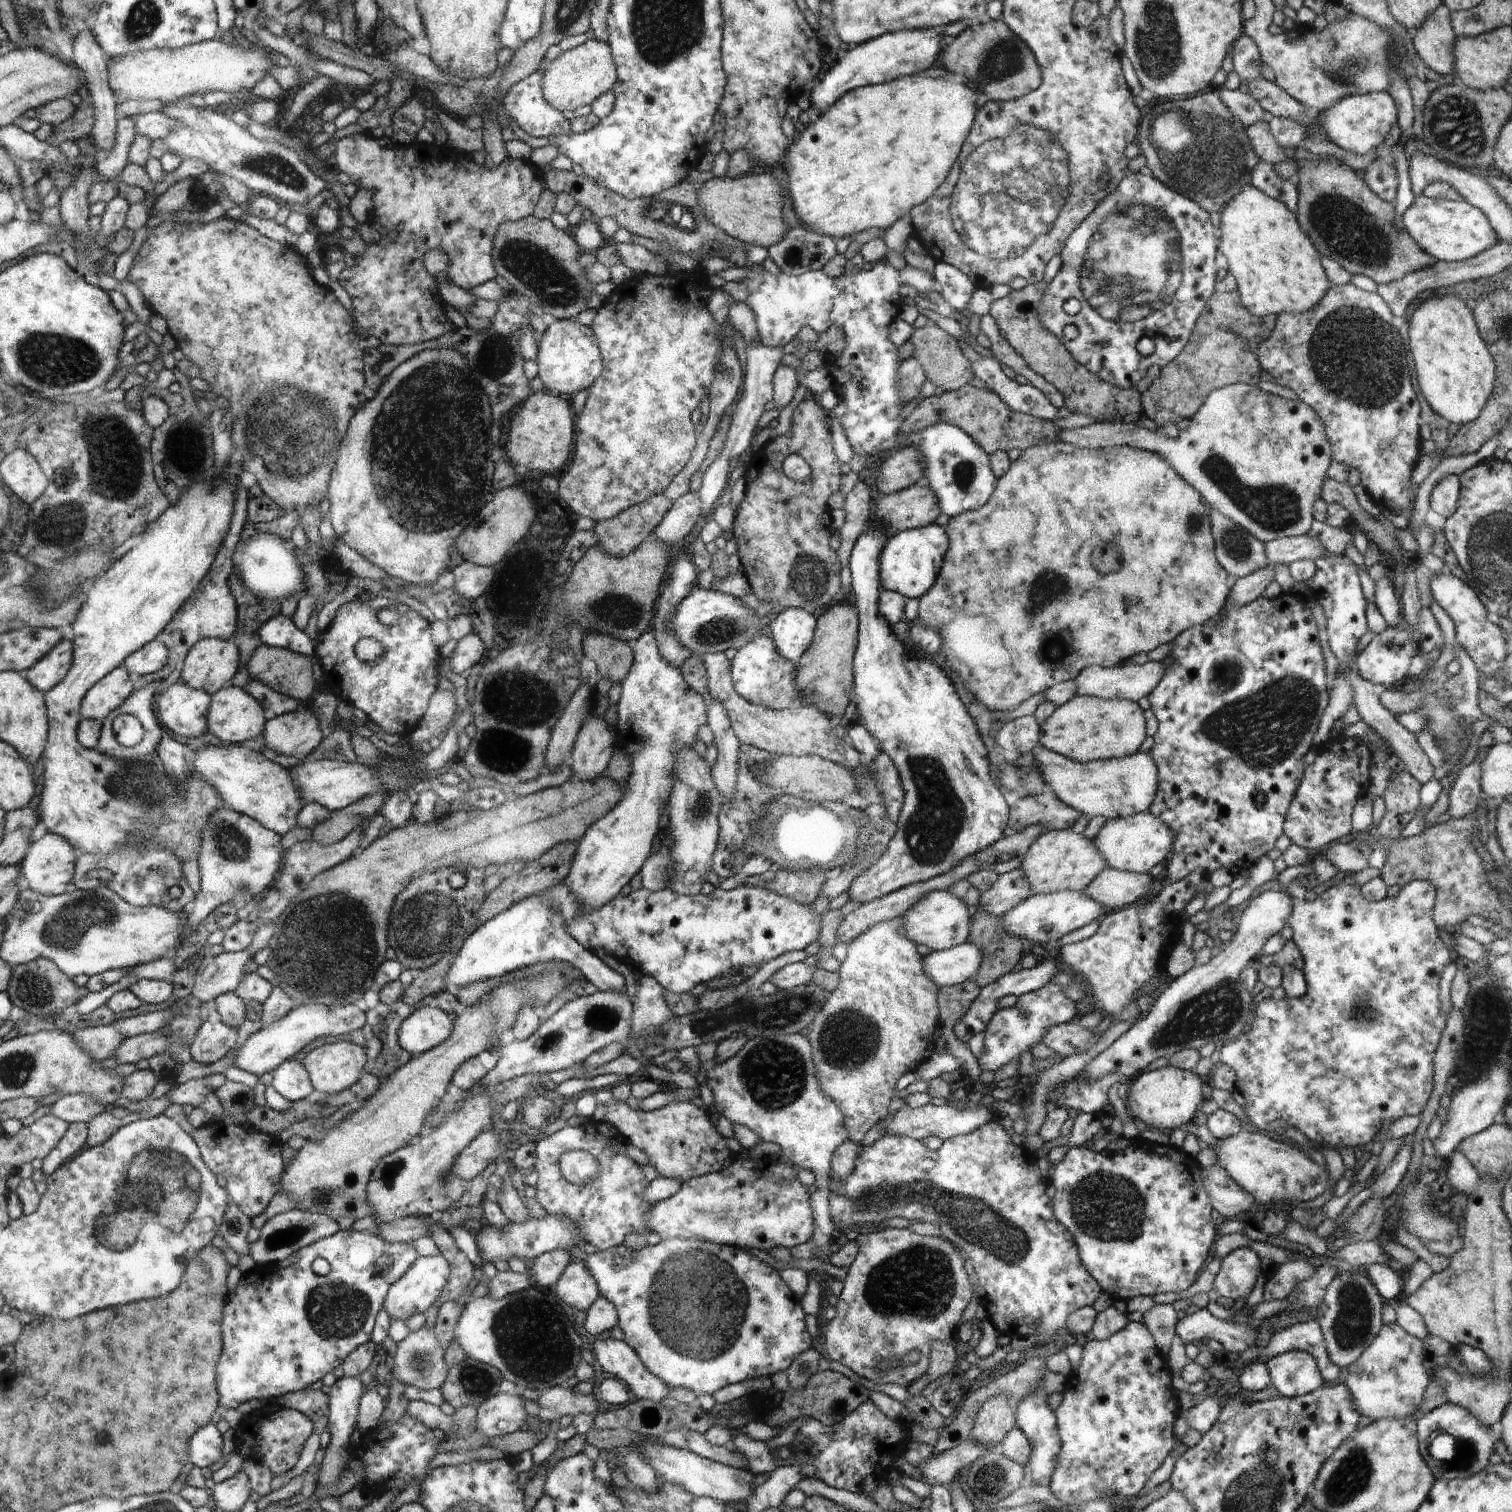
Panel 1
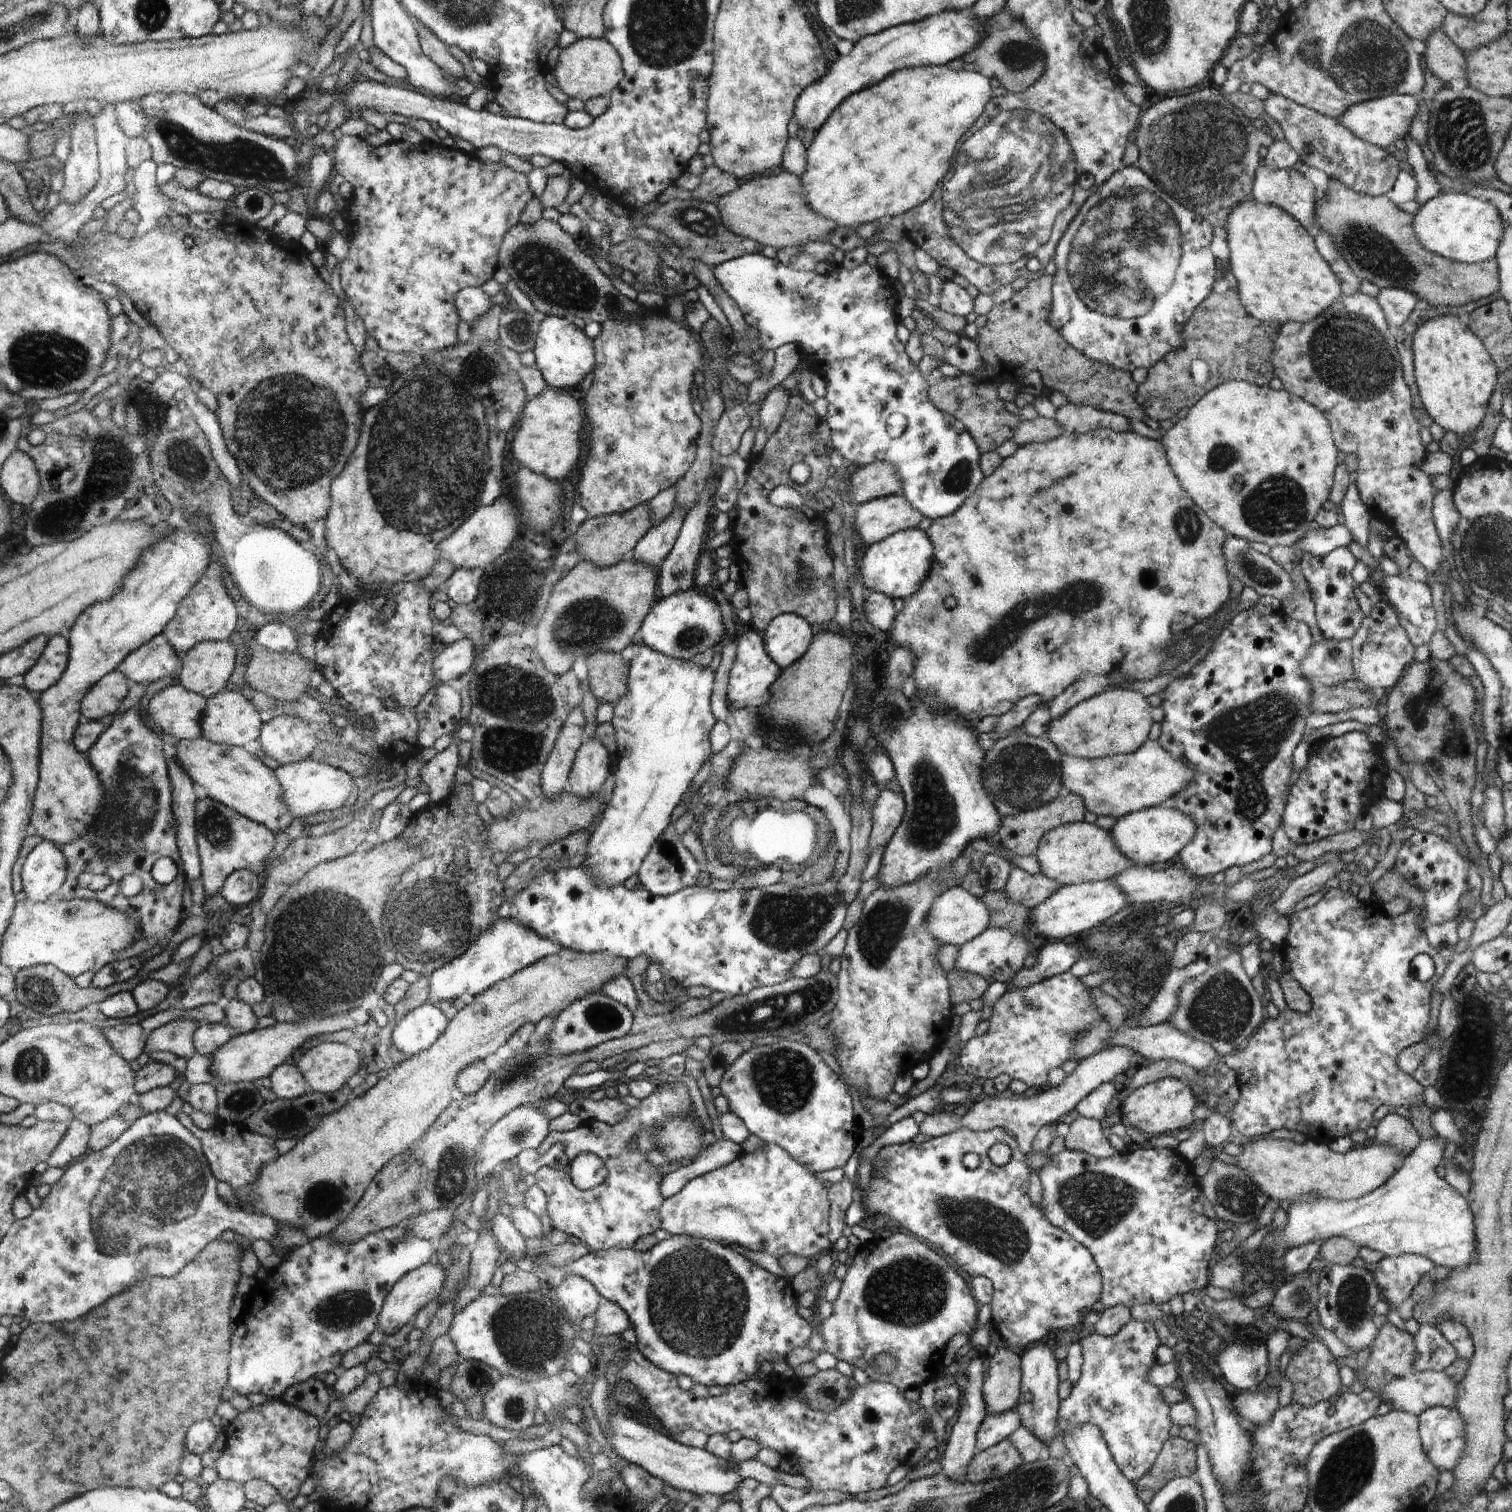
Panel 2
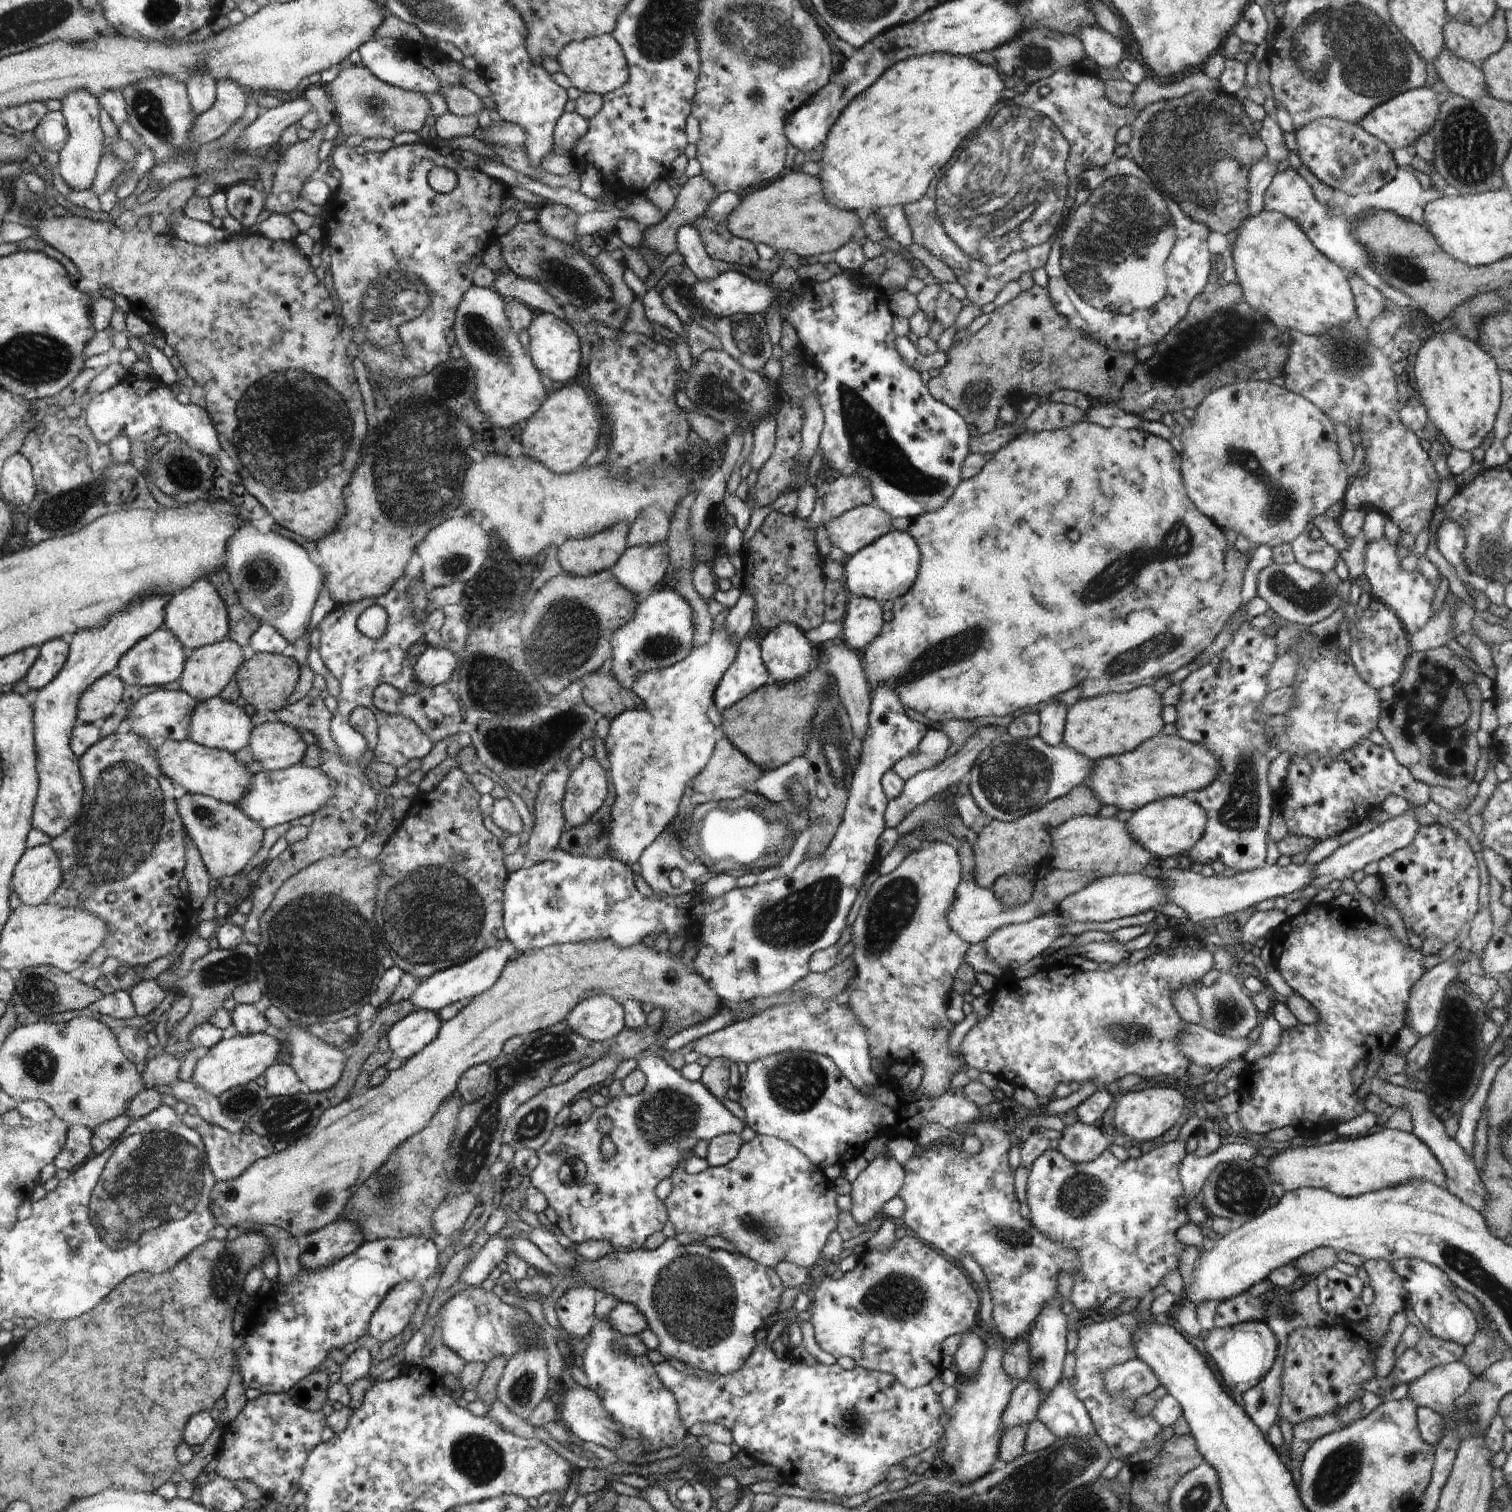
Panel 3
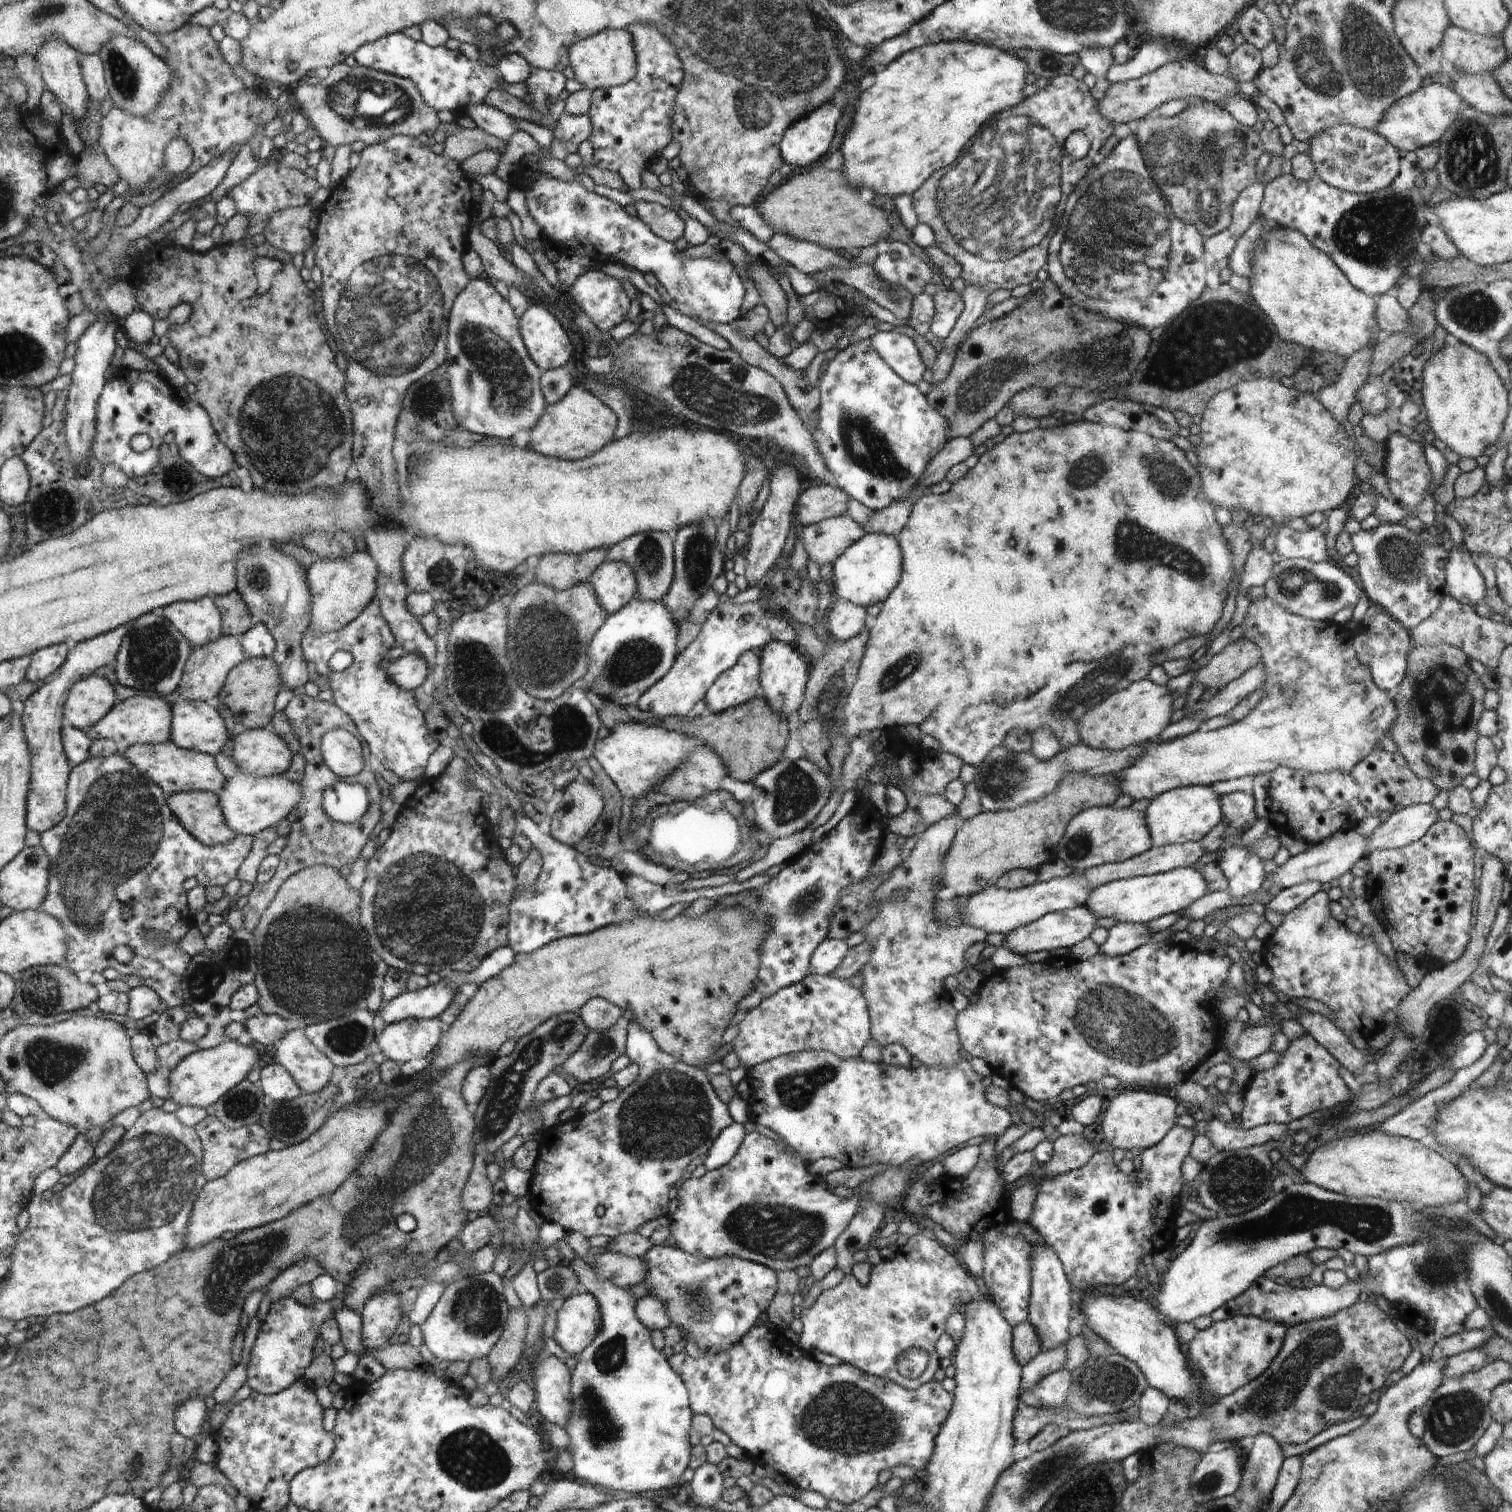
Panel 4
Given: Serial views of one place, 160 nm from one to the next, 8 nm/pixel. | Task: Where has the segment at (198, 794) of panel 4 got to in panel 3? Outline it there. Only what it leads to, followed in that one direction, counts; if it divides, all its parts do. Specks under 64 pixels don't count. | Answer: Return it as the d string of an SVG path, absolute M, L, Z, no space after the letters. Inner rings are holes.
M182 792L177 799L179 816L183 817L187 838L196 846L209 878L222 881L238 875L262 846L262 825L250 820L236 805L212 799L210 796Z

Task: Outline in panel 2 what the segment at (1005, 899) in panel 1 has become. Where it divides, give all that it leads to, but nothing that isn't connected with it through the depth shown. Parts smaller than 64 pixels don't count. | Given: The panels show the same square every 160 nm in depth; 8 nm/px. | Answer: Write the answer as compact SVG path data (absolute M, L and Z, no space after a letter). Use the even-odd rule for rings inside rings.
M1015 867L1011 869L1008 882L1003 890L1012 902L1026 904L1028 909L1032 909L1040 902L1044 902L1050 894L1054 894L1058 888L1058 884L1046 874L1039 873L1031 876L1028 872Z

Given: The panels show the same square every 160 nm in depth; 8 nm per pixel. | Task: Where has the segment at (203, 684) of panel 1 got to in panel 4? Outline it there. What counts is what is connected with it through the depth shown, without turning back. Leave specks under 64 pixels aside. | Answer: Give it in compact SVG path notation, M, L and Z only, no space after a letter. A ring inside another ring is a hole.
M221 636L215 642L205 647L195 648L186 662L184 673L177 690L188 701L203 701L214 703L216 696L223 691L224 684L232 668L244 661L244 650L239 638Z

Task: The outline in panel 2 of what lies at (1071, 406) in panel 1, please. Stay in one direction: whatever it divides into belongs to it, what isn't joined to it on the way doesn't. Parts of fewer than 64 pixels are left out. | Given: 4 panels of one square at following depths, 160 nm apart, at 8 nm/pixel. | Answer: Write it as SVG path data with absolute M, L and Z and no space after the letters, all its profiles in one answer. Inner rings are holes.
M1043 275L1040 278L1030 280L1026 288L1015 292L1011 300L1003 304L995 305L988 316L988 322L984 328L978 330L976 338L972 342L978 346L978 352L982 356L982 366L976 372L961 372L960 375L944 377L939 381L932 381L930 385L930 400L942 412L951 413L967 426L971 436L978 444L982 453L996 451L996 448L1012 439L1016 426L1020 424L1021 418L1004 410L1000 398L996 396L998 384L1008 380L1010 376L1016 376L1018 381L1032 371L1040 373L1044 390L1049 393L1060 391L1068 398L1069 404L1074 406L1092 406L1096 410L1115 413L1128 419L1136 419L1144 422L1147 415L1136 403L1137 383L1131 378L1131 373L1100 364L1090 357L1084 356L1074 345L1068 344L1062 334L1051 324L1051 294L1052 277Z

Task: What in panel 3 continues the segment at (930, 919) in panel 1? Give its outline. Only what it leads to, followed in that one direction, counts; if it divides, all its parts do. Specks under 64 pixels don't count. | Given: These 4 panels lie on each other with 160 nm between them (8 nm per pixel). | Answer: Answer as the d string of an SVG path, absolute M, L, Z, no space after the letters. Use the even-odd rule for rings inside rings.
M962 879L962 883L958 887L958 898L948 915L948 921L951 928L959 933L959 936L973 945L984 942L988 936L1007 927L1008 924L1026 923L1034 918L1042 917L1048 912L1055 912L1057 907L1056 902L1045 895L1042 895L1040 900L1032 898L1028 900L1027 904L1016 904L1016 906L1004 904L990 888L983 888L972 880Z

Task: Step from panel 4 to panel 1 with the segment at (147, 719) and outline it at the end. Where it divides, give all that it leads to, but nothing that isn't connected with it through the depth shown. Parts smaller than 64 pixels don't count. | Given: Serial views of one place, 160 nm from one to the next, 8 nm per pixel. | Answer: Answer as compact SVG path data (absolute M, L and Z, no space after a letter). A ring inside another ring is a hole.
M179 680L162 692L158 704L160 723L164 724L174 734L185 736L186 738L198 738L210 732L210 723L207 721L211 707L210 694L191 688L190 685L186 685L182 680Z

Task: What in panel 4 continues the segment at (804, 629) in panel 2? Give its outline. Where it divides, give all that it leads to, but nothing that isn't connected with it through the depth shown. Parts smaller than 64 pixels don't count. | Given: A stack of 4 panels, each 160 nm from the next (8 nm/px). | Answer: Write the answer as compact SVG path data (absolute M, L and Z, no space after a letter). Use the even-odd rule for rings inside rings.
M771 642L760 651L759 656L762 659L761 697L771 705L776 714L780 714L780 716L784 716L788 720L790 714L802 702L804 688L807 688L806 682L808 682L808 664L790 646L790 643L784 644L784 642Z

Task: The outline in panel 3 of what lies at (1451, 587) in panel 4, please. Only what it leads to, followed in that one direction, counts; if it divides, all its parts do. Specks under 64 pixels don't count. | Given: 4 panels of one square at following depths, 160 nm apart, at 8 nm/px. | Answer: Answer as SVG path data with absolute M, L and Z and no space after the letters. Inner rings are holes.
M1445 517L1436 535L1436 546L1440 554L1455 569L1458 578L1465 580L1471 573L1464 564L1464 546L1466 546L1464 530L1460 528L1460 524L1456 524L1456 520Z

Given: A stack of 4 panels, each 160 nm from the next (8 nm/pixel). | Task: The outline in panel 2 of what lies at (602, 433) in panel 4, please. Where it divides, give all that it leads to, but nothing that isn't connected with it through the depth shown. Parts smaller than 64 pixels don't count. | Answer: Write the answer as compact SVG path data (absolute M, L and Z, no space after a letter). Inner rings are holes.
M544 388L541 394L530 398L525 405L520 428L510 438L514 460L532 468L532 472L540 472L544 476L552 476L552 480L564 480L572 470L580 456L580 432L582 432L582 410L578 402L558 389Z

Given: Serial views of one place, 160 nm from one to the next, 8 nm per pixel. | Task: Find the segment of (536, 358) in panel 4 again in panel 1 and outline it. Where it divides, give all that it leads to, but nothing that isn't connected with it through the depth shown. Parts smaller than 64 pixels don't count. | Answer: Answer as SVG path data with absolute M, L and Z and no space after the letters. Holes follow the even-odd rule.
M557 319L542 334L539 341L536 363L538 375L545 390L558 395L576 394L590 389L603 373L602 351L599 349L595 332L572 319Z

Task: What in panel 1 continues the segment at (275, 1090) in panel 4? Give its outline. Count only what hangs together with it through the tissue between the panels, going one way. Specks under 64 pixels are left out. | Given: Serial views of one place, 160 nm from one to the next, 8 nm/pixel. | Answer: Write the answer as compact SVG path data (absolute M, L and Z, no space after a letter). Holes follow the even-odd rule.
M288 1060L287 1063L280 1064L272 1072L272 1078L272 1087L290 1103L307 1099L314 1089L307 1070L296 1060Z

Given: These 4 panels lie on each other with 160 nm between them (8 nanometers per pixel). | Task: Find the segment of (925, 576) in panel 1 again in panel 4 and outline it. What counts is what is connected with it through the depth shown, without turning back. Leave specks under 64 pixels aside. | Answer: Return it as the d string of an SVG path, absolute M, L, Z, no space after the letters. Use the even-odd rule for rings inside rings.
M867 533L835 561L830 580L835 598L860 607L884 603L903 577L903 550L894 536Z

